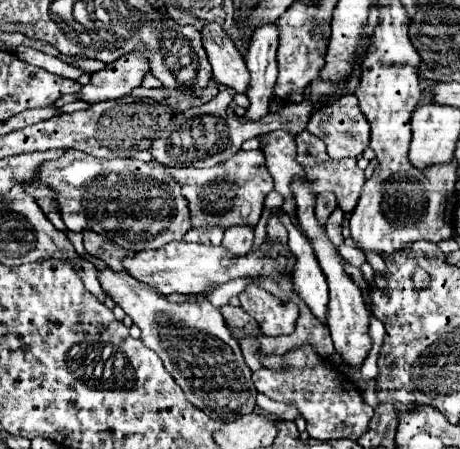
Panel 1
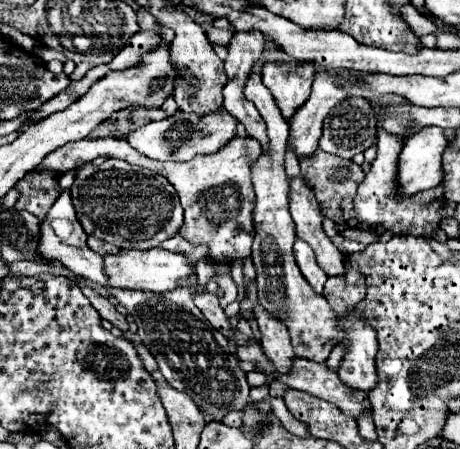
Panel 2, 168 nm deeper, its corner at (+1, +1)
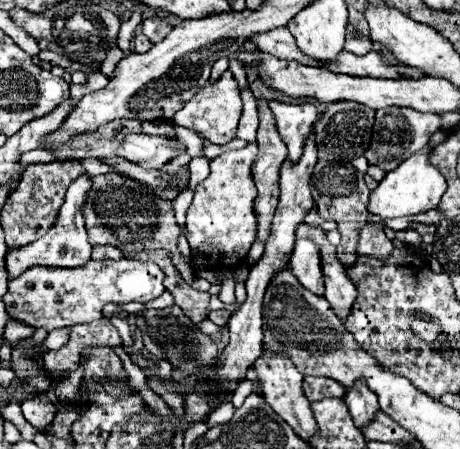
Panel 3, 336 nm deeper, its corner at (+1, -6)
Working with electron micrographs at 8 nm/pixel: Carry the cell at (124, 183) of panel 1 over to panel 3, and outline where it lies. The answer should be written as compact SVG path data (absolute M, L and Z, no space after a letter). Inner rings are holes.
M108 172L102 176L92 178L92 188L86 194L86 202L82 206L88 240L92 246L96 244L110 244L122 250L124 254L132 252L144 252L144 250L168 250L172 256L172 262L176 262L178 272L192 284L194 272L192 266L182 258L182 254L176 248L180 226L174 218L172 200L164 200L158 194L154 194L148 186L122 176L118 172Z

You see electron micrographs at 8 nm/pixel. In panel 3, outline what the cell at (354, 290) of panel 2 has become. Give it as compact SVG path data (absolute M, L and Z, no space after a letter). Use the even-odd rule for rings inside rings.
M308 376L304 378L304 392L308 396L308 400L322 400L322 398L328 398L328 396L344 396L344 388L332 380L332 378L324 378L324 376Z

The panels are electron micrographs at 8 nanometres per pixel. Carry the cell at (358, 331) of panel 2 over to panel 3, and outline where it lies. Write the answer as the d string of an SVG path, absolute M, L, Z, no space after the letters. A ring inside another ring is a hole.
M356 380L354 386L346 390L344 402L356 426L364 424L364 420L368 420L368 416L372 416L372 412L378 410L378 396L366 386L364 380Z

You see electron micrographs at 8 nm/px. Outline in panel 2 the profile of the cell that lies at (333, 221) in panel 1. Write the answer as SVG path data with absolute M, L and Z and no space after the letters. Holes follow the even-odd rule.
M344 229L340 231L342 237L346 239L354 239L354 241L360 241L364 245L370 245L370 243L376 243L378 241L378 233L376 231L370 231L370 229Z

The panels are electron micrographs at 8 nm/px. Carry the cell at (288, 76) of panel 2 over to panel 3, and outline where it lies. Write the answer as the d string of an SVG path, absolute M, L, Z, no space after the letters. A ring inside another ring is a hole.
M270 100L270 110L274 112L276 128L288 146L288 158L298 160L302 156L304 136L308 136L314 120L318 118L316 106L310 102L288 104L288 102Z

